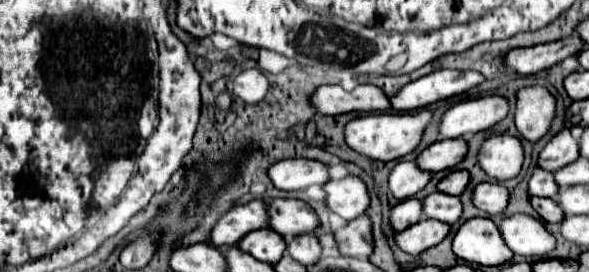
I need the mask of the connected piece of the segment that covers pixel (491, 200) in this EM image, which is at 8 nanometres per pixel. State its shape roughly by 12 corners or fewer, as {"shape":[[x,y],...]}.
{"shape":[[483,182],[473,188],[473,204],[489,214],[507,208],[509,190]]}

